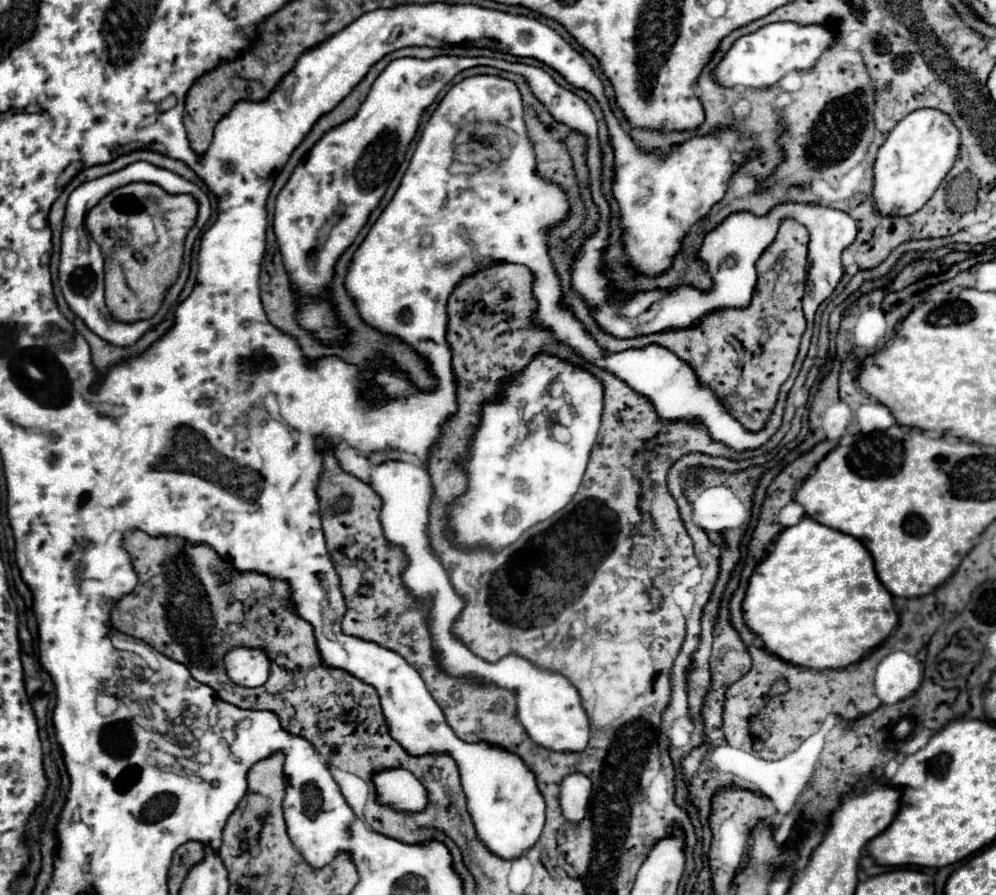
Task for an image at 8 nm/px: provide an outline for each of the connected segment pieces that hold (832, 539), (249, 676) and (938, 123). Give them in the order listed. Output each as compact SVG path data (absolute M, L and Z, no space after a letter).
M803 517L797 525L793 527L785 527L779 537L775 537L773 541L773 549L767 553L767 557L755 567L753 575L749 577L749 587L745 591L745 599L743 599L743 621L747 621L747 627L763 641L763 647L767 651L771 651L773 655L777 655L779 659L787 661L787 663L795 663L795 665L801 665L801 667L807 667L807 669L817 669L817 671L823 671L823 669L843 669L843 667L849 667L853 663L857 663L865 653L869 653L871 649L875 649L877 645L881 645L891 633L893 629L897 627L897 621L899 621L899 613L895 611L893 607L893 597L891 593L879 583L877 575L875 575L875 567L873 567L873 559L869 555L869 551L861 545L861 541L857 541L855 537L851 535L845 535L841 531L835 531L831 527L825 527L821 525L819 521L811 519L811 517Z
M239 647L225 655L225 669L235 685L259 687L267 681L269 659L259 649Z
M917 109L897 123L881 145L875 161L873 199L883 215L911 215L919 211L951 171L959 155L959 129L939 109Z

